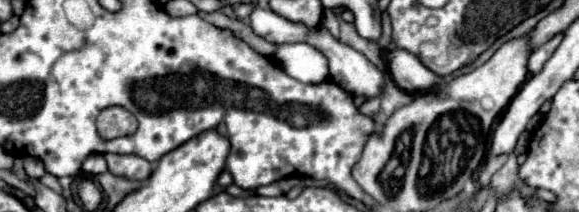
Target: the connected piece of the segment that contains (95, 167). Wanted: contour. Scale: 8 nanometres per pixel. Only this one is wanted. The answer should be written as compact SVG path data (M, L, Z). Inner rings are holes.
M91 154L91 156L83 162L83 166L81 166L81 172L93 174L93 176L103 174L105 170L107 170L107 164L105 164L105 158L103 158L101 154Z

